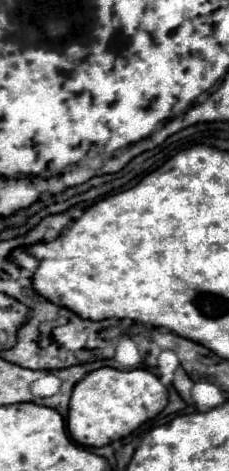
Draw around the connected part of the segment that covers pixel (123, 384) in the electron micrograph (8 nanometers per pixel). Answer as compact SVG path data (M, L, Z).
M111 366L99 368L89 372L75 388L71 394L71 404L69 404L69 416L67 416L67 428L71 438L89 448L101 448L111 444L113 440L121 440L129 436L133 430L137 430L143 422L155 418L163 408L167 406L167 388L159 382L155 374L151 374L145 368L133 368L133 370L117 370Z

